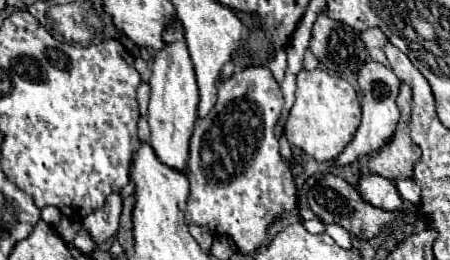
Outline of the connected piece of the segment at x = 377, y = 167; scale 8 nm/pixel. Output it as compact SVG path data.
M402 84L398 100L396 100L402 116L400 116L394 138L374 158L370 158L368 168L372 174L378 174L388 180L412 178L414 164L420 160L420 148L412 142L410 132L408 132L410 102L412 102L412 90L410 86Z

